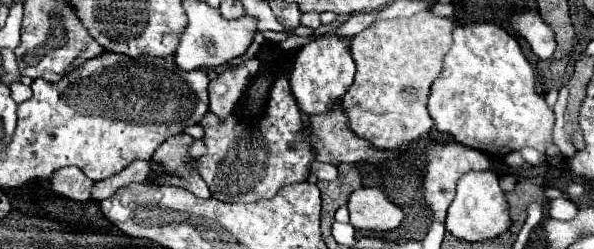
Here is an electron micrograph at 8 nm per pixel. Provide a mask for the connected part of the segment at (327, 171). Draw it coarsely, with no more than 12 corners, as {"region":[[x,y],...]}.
{"region":[[314,161],[310,173],[318,179],[334,181],[338,171],[330,163]]}

